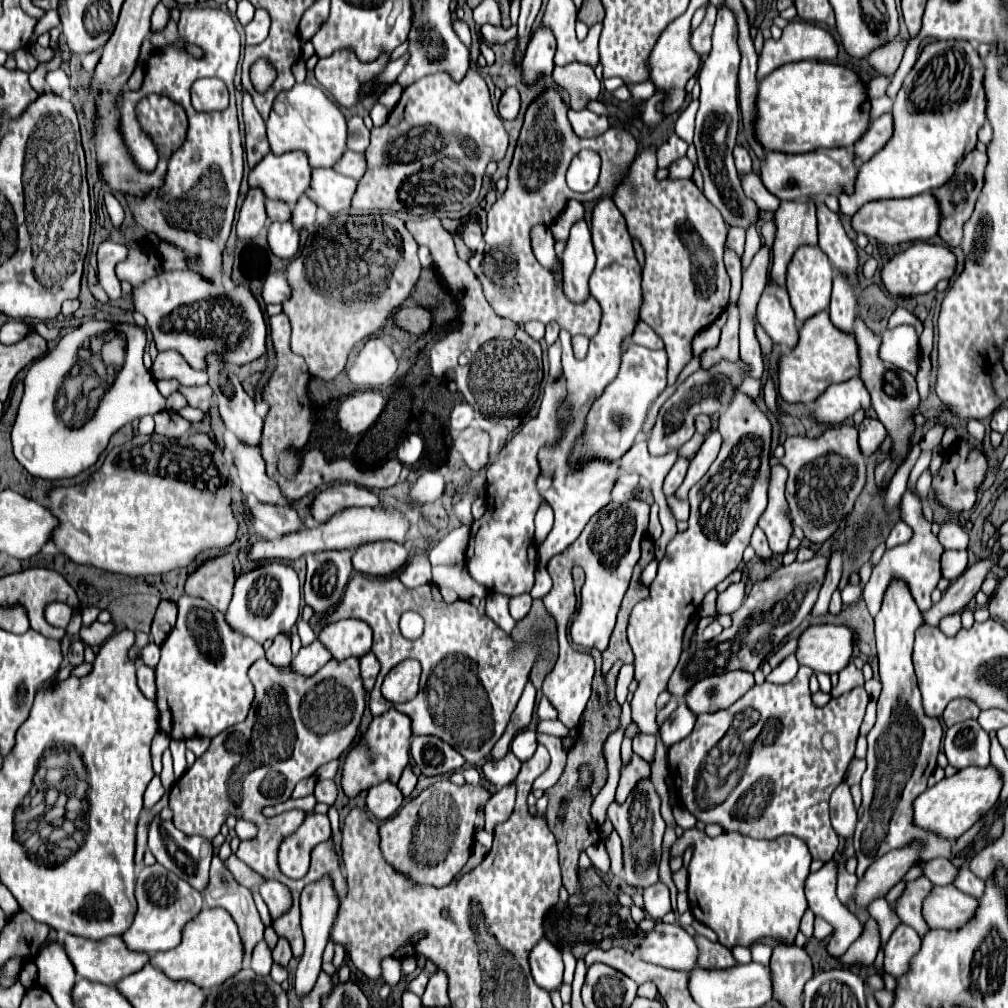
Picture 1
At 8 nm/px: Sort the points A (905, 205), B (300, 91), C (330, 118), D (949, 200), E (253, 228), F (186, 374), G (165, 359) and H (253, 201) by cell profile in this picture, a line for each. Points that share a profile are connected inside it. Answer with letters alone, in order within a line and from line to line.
A
B C
D
E H
F G

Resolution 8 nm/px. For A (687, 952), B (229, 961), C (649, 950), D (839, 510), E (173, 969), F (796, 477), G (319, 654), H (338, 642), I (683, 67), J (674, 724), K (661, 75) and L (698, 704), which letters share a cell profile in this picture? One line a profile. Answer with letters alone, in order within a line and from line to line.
A C
B E
D F
G
H
I K
J
L

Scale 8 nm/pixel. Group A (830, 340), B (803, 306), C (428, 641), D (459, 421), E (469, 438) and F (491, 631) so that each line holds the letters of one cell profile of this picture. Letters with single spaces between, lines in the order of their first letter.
A
B
C F
D
E

